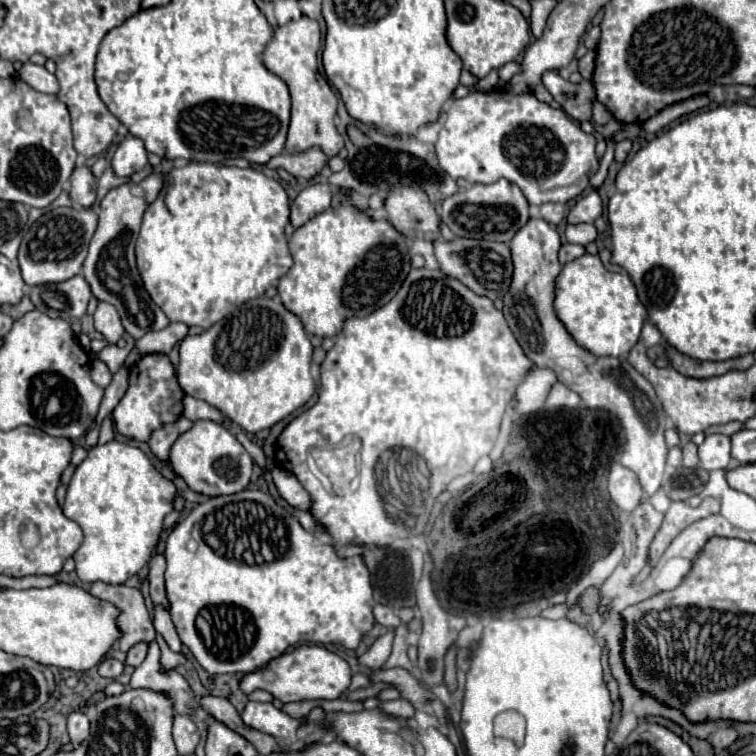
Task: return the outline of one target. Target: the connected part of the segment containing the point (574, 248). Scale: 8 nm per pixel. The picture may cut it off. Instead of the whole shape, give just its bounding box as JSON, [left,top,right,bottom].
[559,243,585,265]

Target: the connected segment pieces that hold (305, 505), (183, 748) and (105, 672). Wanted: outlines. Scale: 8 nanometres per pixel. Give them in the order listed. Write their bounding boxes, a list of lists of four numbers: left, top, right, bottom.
[[271,467,309,509],[173,715,199,755],[99,659,123,679]]

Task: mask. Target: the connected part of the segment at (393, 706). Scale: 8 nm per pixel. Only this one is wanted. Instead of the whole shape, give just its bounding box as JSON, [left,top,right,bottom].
[379,699,415,719]

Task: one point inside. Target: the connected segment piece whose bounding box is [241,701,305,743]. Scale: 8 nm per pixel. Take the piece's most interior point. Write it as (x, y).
(264, 717)

